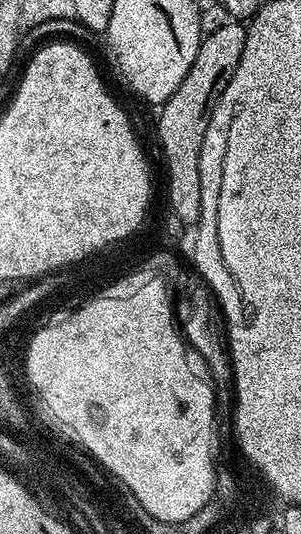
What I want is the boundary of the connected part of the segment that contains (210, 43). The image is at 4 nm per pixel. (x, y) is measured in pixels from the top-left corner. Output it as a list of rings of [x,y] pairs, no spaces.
[[[229,21],[220,29],[202,36],[202,43],[196,49],[196,61],[192,61],[192,69],[184,73],[184,81],[168,97],[166,103],[161,104],[158,115],[158,143],[162,146],[162,159],[166,162],[166,199],[170,202],[169,214],[180,217],[185,225],[197,224],[202,212],[202,182],[200,181],[200,153],[204,147],[204,133],[208,133],[210,118],[218,98],[224,93],[228,81],[232,81],[232,73],[240,65],[240,57],[244,53],[247,24],[242,21]]]

